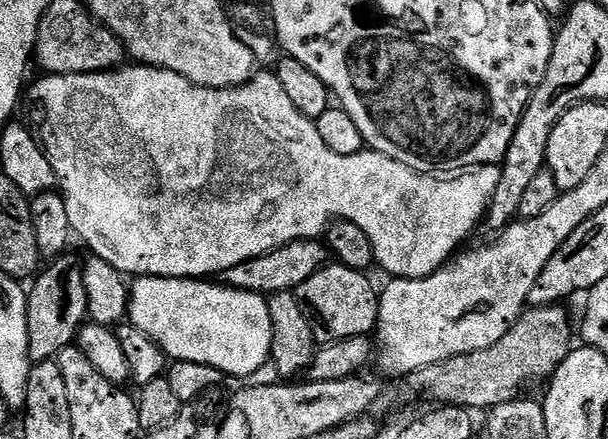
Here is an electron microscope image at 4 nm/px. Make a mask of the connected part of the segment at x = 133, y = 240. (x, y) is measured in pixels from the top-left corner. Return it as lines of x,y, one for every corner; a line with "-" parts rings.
121,66
112,69
111,72
91,72
90,74
62,74
61,76
41,75
40,81
32,88
32,100
36,104
44,107
44,121
38,127
38,139
50,158
50,166
54,166
54,174
58,181
59,191
66,202
66,214
70,214
70,226
72,227
75,239
81,240
89,249
91,255
102,258
102,262
110,262
110,266
114,266
114,270
123,272
125,277
139,278
141,276
178,276
181,278
216,278
220,273
230,270
230,266
238,266
247,260
257,260
258,257
264,256
267,252
272,252
276,248
286,246
295,240
315,240
323,237
328,231
328,225
338,220
349,220
358,226
358,230
366,233
366,238
370,238
370,242
374,246
374,254
376,255
376,264
384,267
389,277
399,278
401,280
421,280
423,276
433,276
449,263
457,255
460,243
475,230
481,227
482,221
488,214
488,203
492,201
494,190
498,190
498,182
500,181
501,169
494,164
483,164
471,170
461,171
459,174
452,174
445,178
440,174
429,174
427,172
416,172
410,166
406,166
402,162
398,162
389,156
383,156
381,152
365,150
358,154
334,154
334,150
330,150
330,146
326,146
326,142
322,142
316,129
316,121
306,118
298,110
298,106
294,106
294,102
290,102
290,98
286,95
286,89
282,86
282,82
278,82
275,71
260,70
251,80
240,84
236,88
207,88
206,86
198,86
194,82
190,82
186,78
182,78
182,74
174,74
165,68
150,68
147,66
132,66
136,68
128,68
129,66

